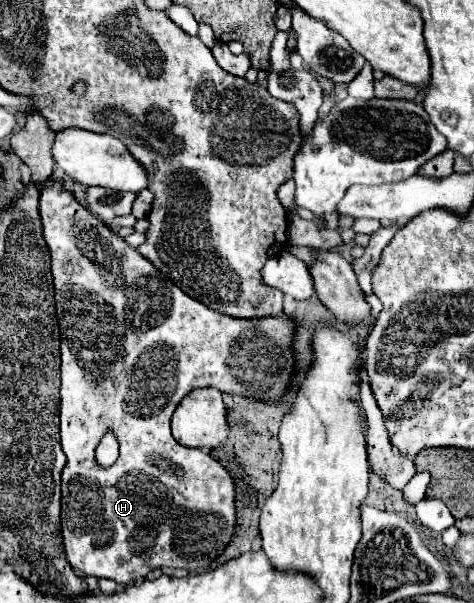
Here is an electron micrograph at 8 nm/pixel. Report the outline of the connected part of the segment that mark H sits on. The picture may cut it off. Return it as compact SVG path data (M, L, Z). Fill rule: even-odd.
M50 178L44 182L42 196L40 196L40 216L44 224L44 238L50 248L52 256L52 274L54 274L54 288L56 288L56 316L62 332L62 404L60 404L60 444L62 452L66 454L68 462L62 470L62 538L64 538L64 552L72 566L72 570L78 576L96 576L96 578L110 578L118 584L128 584L132 580L144 580L150 570L170 566L170 568L184 568L184 570L202 570L216 560L222 550L228 546L234 534L234 482L228 474L228 470L214 460L208 452L186 448L178 444L170 432L170 418L178 402L186 396L186 392L194 388L208 388L214 386L228 394L240 394L240 396L256 396L264 400L278 400L288 394L288 384L292 380L294 360L292 360L292 334L294 334L294 322L288 316L280 318L262 318L262 320L234 320L232 316L212 312L198 300L192 300L186 296L176 284L172 284L148 258L144 258L136 248L128 246L124 238L114 234L104 222L100 222L88 208L84 208L76 196L64 188L58 180ZM106 430L112 430L118 436L120 442L120 456L118 460L102 468L96 458L94 450L100 442L100 438L106 434Z

